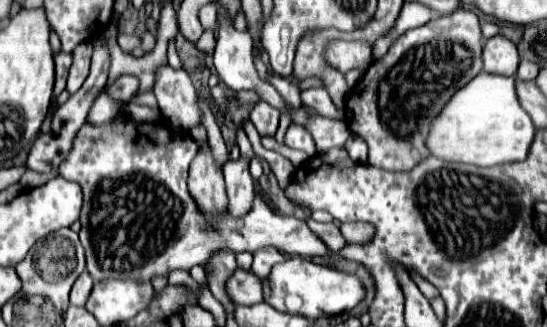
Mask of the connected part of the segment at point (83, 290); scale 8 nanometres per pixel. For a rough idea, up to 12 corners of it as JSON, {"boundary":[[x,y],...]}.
{"boundary":[[87,270],[71,290],[71,304],[85,306],[93,278]]}

